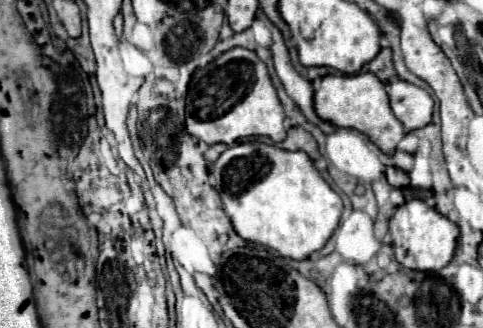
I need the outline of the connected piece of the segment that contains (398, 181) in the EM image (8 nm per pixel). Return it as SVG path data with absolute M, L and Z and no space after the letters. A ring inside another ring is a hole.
M388 167L386 169L386 177L388 177L388 183L396 189L402 189L402 187L408 187L410 185L410 177L406 171L398 169L398 167Z

